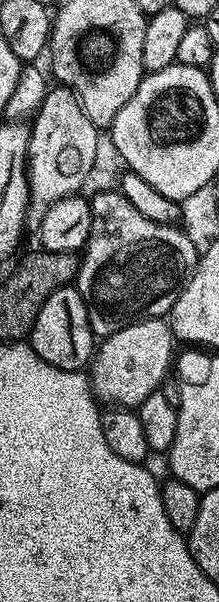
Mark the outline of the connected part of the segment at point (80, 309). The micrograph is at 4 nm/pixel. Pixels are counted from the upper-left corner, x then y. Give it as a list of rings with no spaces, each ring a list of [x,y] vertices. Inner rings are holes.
[[[73,284],[52,291],[36,315],[36,323],[30,329],[28,344],[44,359],[57,369],[82,371],[91,364],[96,352],[96,338],[90,330],[88,311],[80,291]]]

